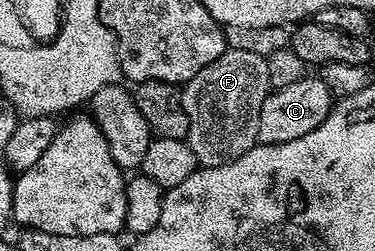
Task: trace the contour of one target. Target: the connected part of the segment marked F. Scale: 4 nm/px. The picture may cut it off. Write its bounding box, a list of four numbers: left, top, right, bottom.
[181,48,270,168]

